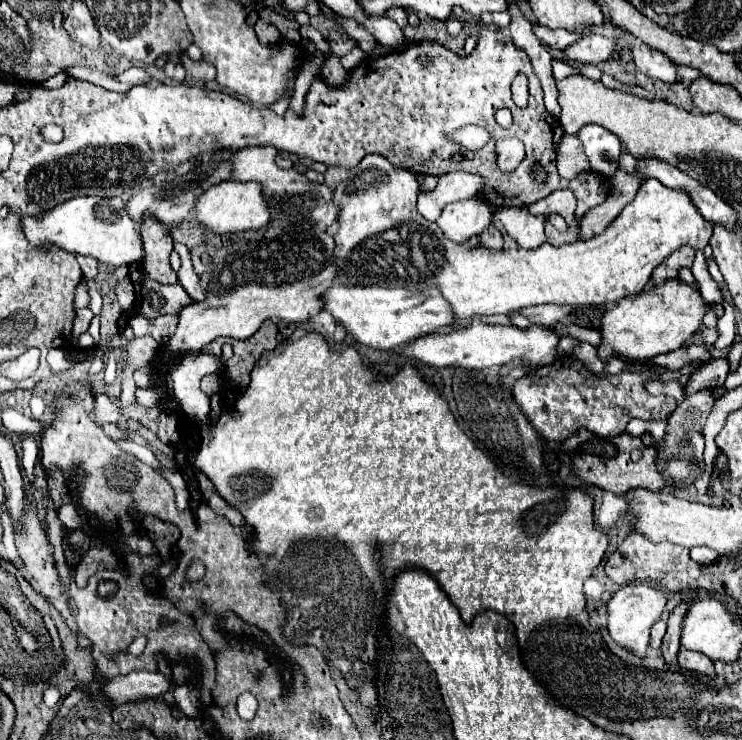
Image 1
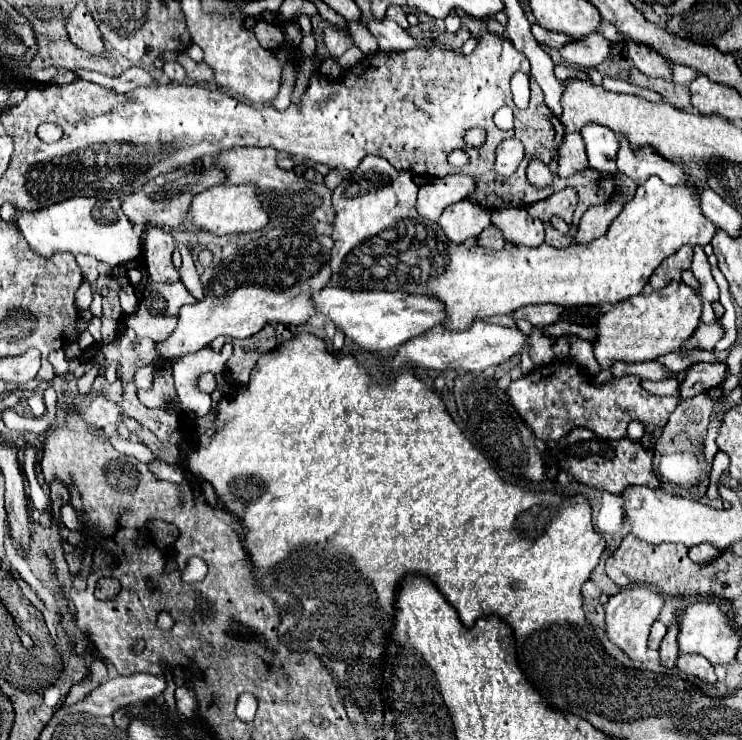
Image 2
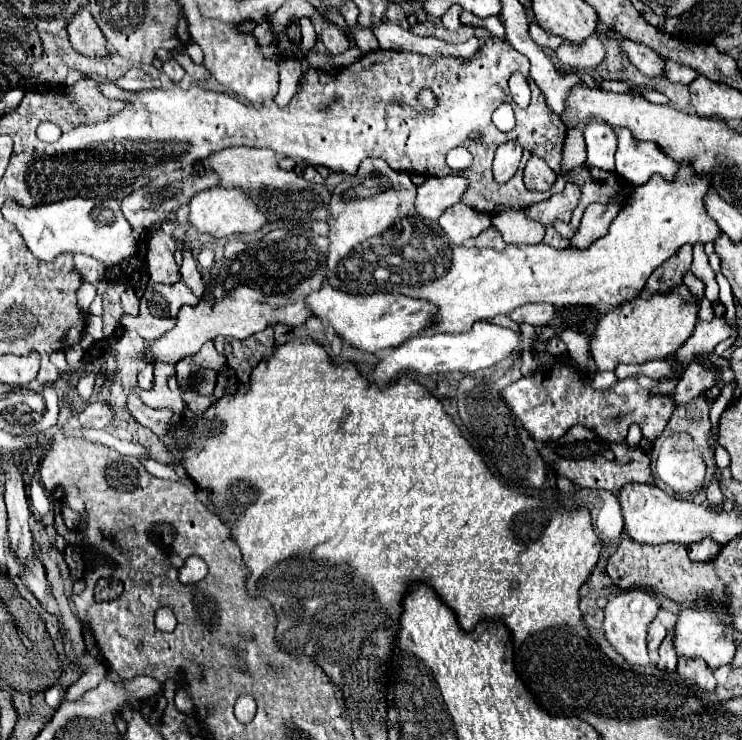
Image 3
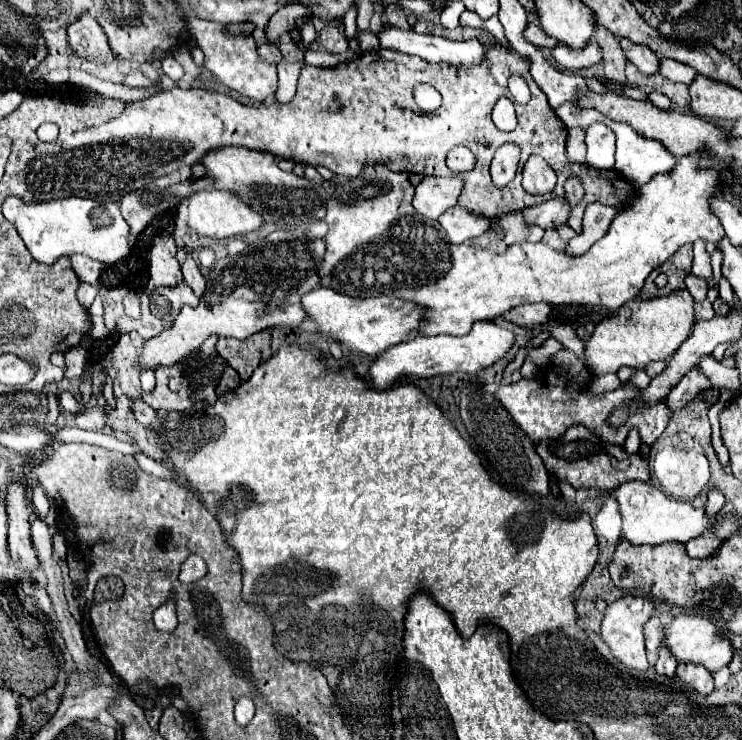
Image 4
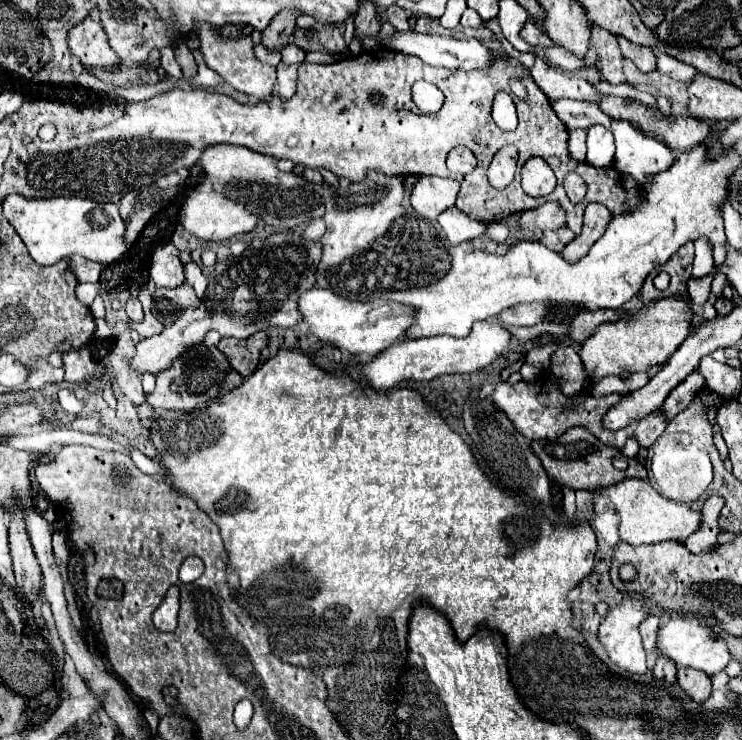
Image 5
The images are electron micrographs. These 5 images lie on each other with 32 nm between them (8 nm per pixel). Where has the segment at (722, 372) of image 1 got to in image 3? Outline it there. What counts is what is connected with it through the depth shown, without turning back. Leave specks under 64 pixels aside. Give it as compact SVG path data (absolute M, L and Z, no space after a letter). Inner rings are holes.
M692 362L692 366L688 366L684 376L678 380L678 386L676 386L672 398L676 400L678 406L686 404L688 400L700 396L700 392L710 390L718 382L718 378L720 378L718 368L710 370L700 362Z

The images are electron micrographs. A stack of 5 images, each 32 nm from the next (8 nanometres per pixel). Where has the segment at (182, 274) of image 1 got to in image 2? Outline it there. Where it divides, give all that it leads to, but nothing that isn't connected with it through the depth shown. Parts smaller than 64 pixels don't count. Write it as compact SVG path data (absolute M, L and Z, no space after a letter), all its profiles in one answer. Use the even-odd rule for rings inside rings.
M183 244L178 245L178 248L182 255L182 266L180 266L178 270L180 282L186 286L186 290L188 290L196 300L202 300L202 298L204 298L204 290L202 290L202 284L200 284L200 276L198 276L196 268L194 268L191 251Z

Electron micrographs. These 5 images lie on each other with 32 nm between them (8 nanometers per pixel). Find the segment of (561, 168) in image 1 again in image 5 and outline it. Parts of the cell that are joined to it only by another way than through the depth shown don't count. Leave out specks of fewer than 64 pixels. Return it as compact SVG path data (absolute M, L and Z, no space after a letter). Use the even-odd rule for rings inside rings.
M570 130L568 152L570 152L572 160L584 162L584 158L586 158L586 130Z

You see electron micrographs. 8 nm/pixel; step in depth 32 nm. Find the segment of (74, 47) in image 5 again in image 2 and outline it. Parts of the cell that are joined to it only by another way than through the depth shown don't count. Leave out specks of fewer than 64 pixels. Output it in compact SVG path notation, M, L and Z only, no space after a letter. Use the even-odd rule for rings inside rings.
M78 2L76 8L70 12L70 18L66 20L66 30L68 30L70 40L82 50L88 50L88 52L104 50L102 34L98 26L94 24L94 18L84 2Z

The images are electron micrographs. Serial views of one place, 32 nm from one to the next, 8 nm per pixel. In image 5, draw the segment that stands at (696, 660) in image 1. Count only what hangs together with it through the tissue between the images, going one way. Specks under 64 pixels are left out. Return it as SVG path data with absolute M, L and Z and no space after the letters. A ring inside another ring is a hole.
M678 668L678 684L696 702L702 702L712 692L710 676L696 668Z

